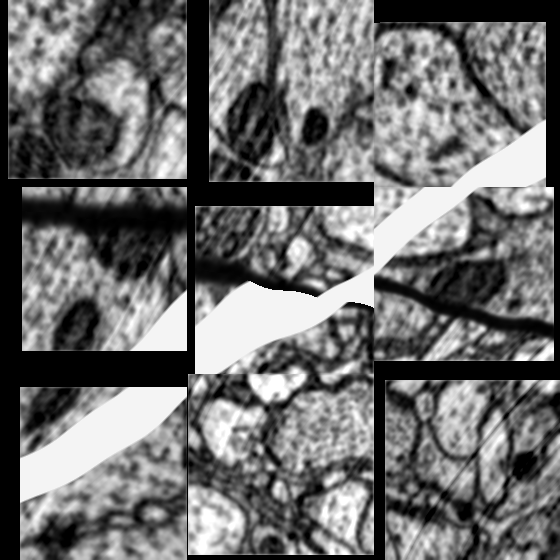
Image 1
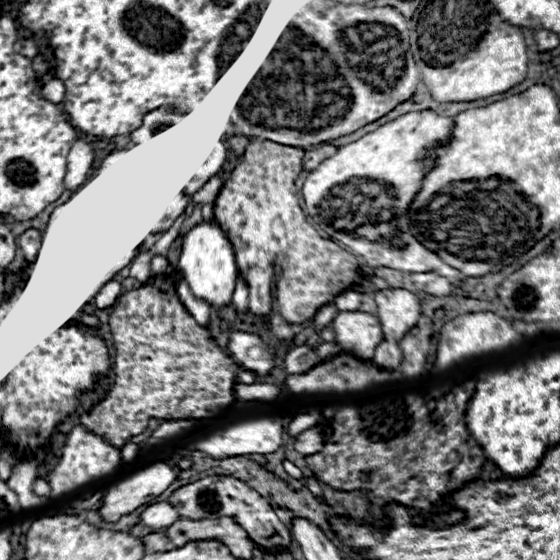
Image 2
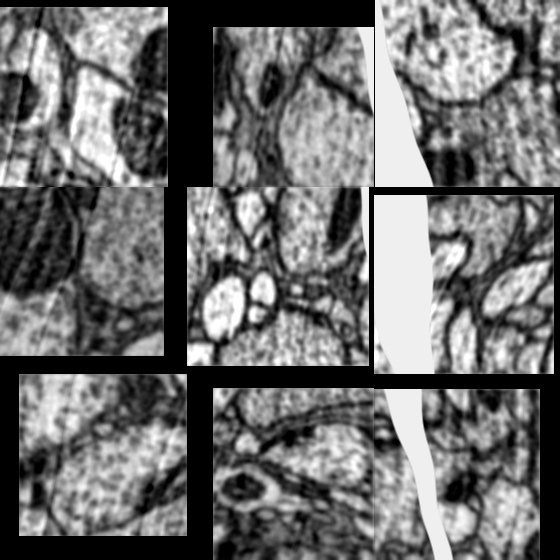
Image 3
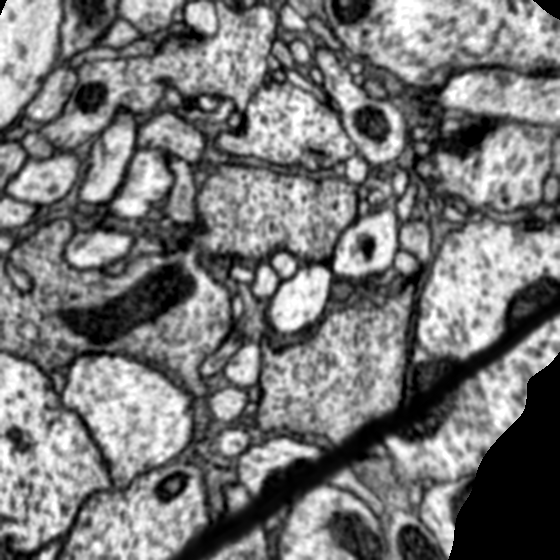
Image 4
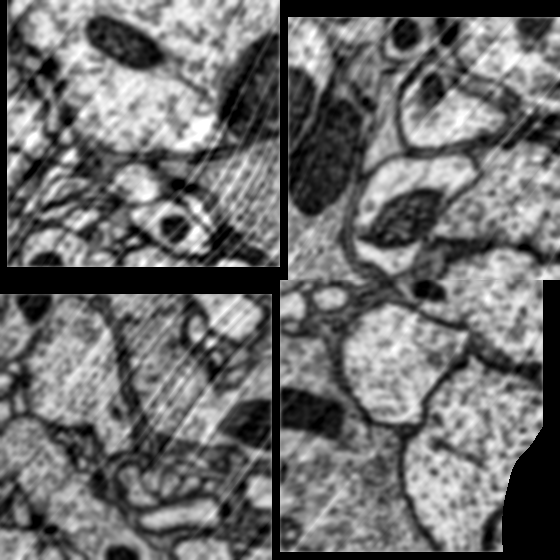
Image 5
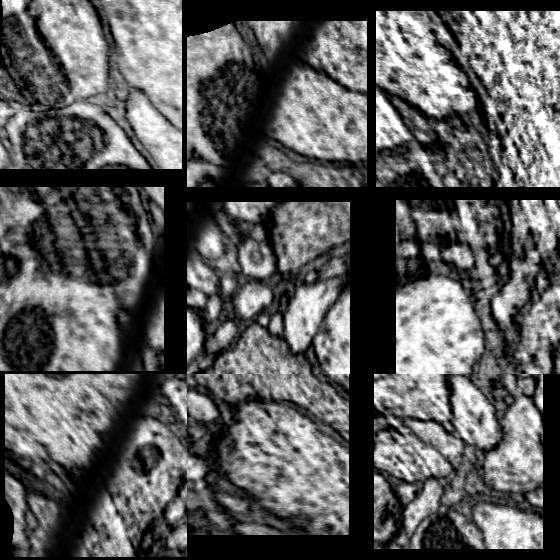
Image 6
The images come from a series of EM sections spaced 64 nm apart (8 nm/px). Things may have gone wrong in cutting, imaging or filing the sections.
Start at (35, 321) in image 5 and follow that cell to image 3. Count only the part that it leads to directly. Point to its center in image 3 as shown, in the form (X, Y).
(244, 486)

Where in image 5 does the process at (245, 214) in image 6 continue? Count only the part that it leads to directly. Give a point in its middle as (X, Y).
(288, 306)

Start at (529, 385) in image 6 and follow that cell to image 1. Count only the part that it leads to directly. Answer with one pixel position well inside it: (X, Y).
(534, 529)

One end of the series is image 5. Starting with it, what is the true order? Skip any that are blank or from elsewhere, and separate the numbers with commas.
5, 4, 3, 1, 2, 6

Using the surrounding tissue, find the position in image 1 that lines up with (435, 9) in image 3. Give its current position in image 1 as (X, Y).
(451, 110)

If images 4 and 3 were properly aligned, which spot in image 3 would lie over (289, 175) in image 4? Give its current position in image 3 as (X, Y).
(307, 405)

